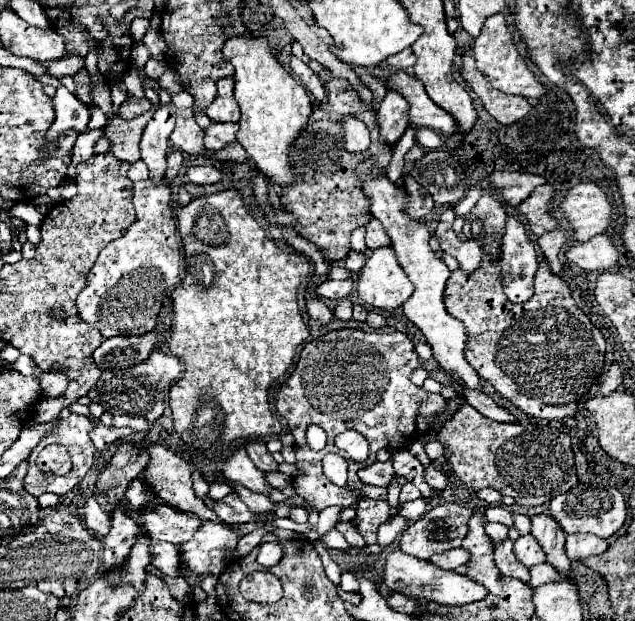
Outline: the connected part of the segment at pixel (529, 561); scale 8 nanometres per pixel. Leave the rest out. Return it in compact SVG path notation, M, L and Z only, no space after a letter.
M521 535L517 541L515 541L515 557L531 567L531 565L537 565L537 563L543 563L547 557L543 553L543 549L539 549L539 543L535 541L535 537L531 535Z

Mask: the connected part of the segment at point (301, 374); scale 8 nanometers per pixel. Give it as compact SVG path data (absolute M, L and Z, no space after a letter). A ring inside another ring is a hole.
M339 329L339 331L329 331L319 339L309 341L301 355L299 355L299 363L295 367L295 371L291 373L291 377L281 385L279 393L277 393L277 413L285 419L289 433L295 437L295 455L297 461L295 465L303 471L301 477L297 477L293 481L293 487L297 489L297 493L317 511L327 509L329 506L337 506L342 508L352 507L355 501L361 496L356 493L357 489L361 489L365 484L357 479L357 471L363 469L365 465L371 465L375 461L375 455L379 449L389 449L389 451L399 451L399 449L409 449L411 443L421 441L427 431L439 431L443 427L441 421L437 421L437 415L443 413L445 407L445 399L437 393L429 393L423 387L417 387L411 381L411 373L415 369L421 367L421 361L415 353L415 345L409 339L409 335L401 333L401 331L393 331L393 333L375 333L375 331L361 331L361 329ZM307 425L319 425L325 433L327 433L327 447L323 451L311 451L307 441L305 441L305 429ZM347 429L355 429L359 433L365 435L365 439L369 441L369 459L365 463L355 463L349 459L349 455L345 451L339 451L341 457L345 457L349 461L349 479L345 487L337 487L333 485L327 477L323 477L321 471L321 459L327 453L335 453L335 433L347 431Z

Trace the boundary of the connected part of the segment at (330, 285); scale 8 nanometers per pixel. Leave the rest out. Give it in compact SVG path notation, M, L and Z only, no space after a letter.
M327 279L325 283L319 285L317 295L327 297L327 299L343 299L351 293L351 289L353 289L353 279L343 279L343 281Z

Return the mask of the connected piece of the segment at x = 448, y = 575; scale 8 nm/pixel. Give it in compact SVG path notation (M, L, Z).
M399 549L387 555L385 569L383 569L383 581L393 591L399 591L413 599L427 599L437 605L465 605L465 603L475 603L487 597L487 589L479 585L477 581L471 581L471 577L461 575L457 571L439 569L431 561L419 561Z

